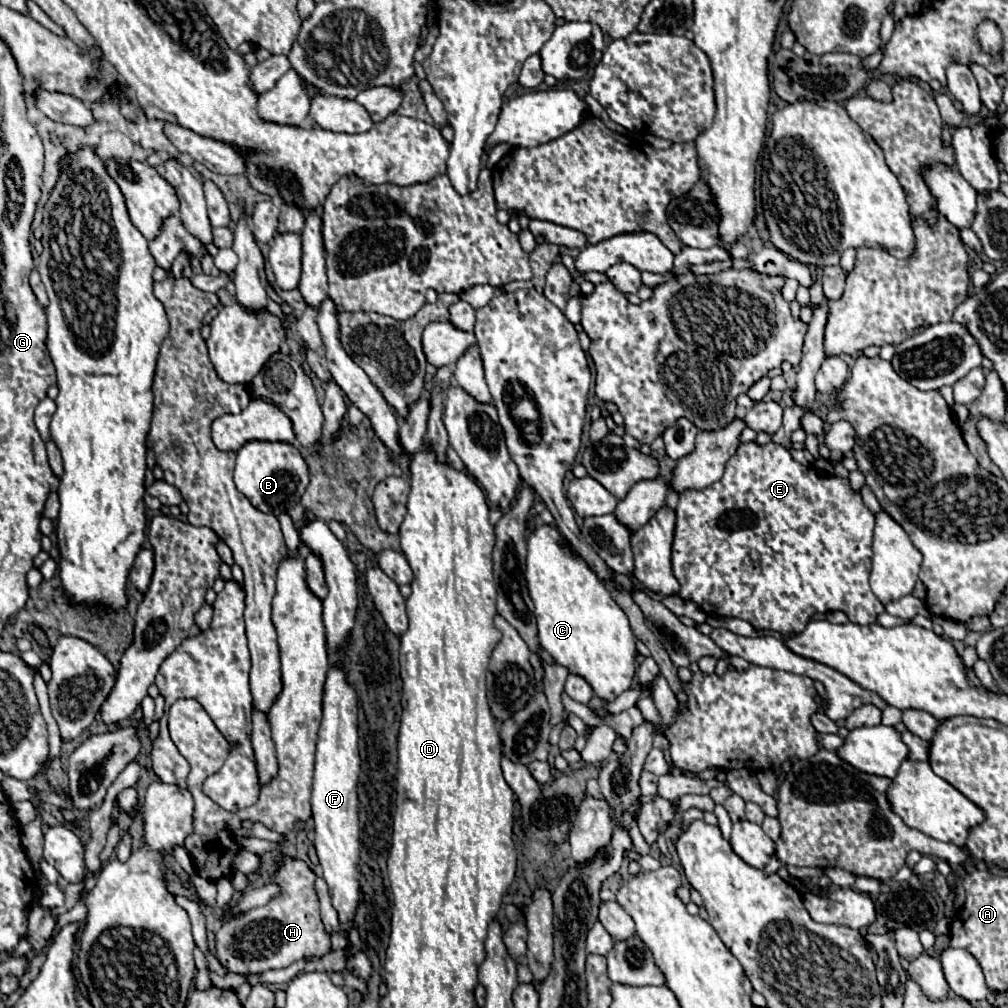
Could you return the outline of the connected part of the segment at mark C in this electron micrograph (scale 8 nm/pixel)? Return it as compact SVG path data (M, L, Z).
M537 526L527 540L527 588L535 604L537 638L541 648L555 664L565 666L589 682L593 694L613 702L621 692L631 688L635 676L635 634L627 614L617 606L597 574L559 544L559 530Z

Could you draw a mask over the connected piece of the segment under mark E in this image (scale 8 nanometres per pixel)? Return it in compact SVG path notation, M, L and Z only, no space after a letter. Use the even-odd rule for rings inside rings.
M755 442L741 444L737 448L737 452L729 458L729 462L725 466L725 474L721 480L707 486L705 490L699 490L699 492L687 490L679 496L677 528L675 528L675 540L673 540L673 574L681 584L679 596L683 600L693 600L695 604L699 604L699 608L703 606L705 614L709 614L709 616L741 618L741 620L747 620L755 628L765 628L765 630L773 630L779 634L789 634L789 632L799 634L805 630L809 618L815 612L825 614L829 610L843 610L847 614L847 618L855 624L863 624L863 626L873 624L875 618L885 610L883 604L877 600L877 596L869 588L869 570L871 570L871 556L873 556L873 552L871 552L873 524L875 524L875 516L865 508L861 494L851 490L847 478L819 476L813 468L795 462L791 458L789 450L785 450L773 442L769 442L765 446L759 446ZM751 550L757 550L757 554L759 554L757 564L753 564L753 560L749 558Z

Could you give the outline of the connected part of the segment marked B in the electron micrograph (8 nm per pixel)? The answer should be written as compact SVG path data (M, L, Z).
M247 442L239 452L237 452L237 464L235 464L235 486L241 494L249 498L249 502L265 512L265 514L291 514L293 518L297 512L301 514L299 504L303 492L295 492L297 484L303 482L303 492L309 484L309 472L307 464L301 456L301 452L285 442Z

